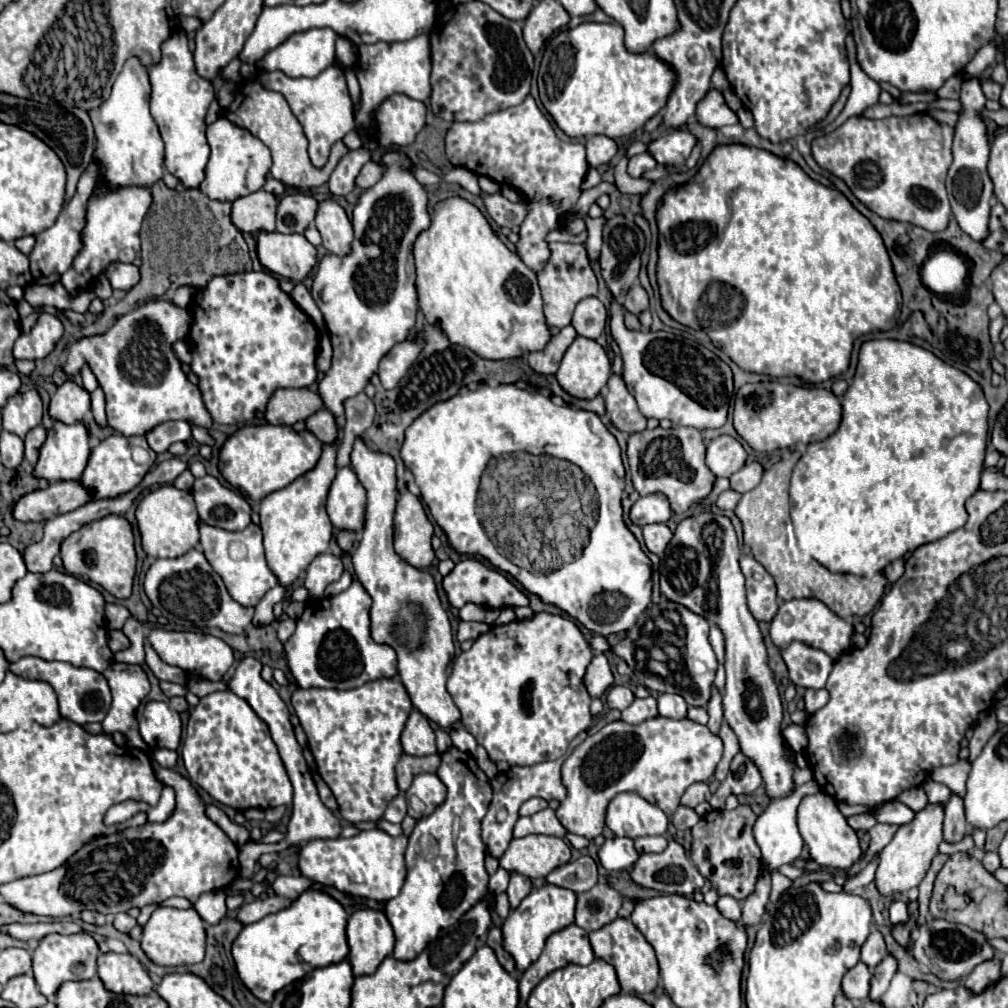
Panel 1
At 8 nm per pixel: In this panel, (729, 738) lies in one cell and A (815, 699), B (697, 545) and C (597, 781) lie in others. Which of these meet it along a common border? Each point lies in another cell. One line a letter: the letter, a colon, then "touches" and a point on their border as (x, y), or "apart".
A: apart
B: touches (733, 733)
C: touches (721, 756)

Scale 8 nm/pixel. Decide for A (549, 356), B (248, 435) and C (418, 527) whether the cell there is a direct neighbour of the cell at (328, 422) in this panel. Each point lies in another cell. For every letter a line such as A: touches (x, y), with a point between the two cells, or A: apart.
A: apart
B: touches (315, 435)
C: apart

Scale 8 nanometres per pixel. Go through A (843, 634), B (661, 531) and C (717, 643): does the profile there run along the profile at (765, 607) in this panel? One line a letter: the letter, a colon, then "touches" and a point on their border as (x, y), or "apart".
A: touches (775, 612)
B: apart
C: apart

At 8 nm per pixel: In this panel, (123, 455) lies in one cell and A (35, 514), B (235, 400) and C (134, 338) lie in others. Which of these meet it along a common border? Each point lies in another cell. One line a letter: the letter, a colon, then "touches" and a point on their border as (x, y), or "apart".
A: touches (85, 488)
B: apart
C: touches (131, 435)

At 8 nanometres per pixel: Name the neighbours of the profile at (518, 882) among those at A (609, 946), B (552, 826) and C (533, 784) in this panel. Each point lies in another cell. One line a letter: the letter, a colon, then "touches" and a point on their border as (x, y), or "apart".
A: apart
B: apart
C: apart

